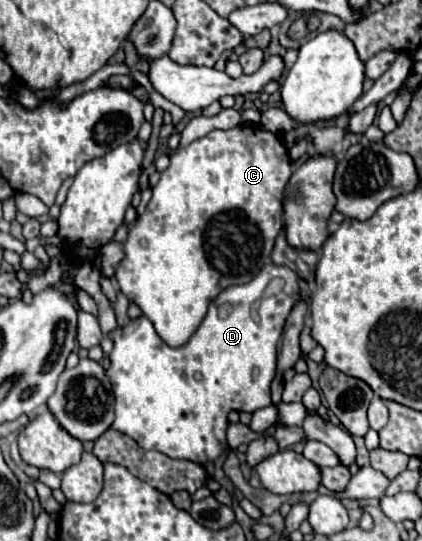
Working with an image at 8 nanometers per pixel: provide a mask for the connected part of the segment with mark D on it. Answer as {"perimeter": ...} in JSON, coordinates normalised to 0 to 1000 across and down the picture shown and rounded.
{"perimeter":[[[628,492],[595,521],[585,525],[571,525],[571,529],[543,529],[533,532],[495,566],[495,577],[486,584],[486,591],[476,595],[476,603],[467,606],[467,614],[453,621],[453,628],[434,640],[434,643],[405,643],[396,640],[367,614],[363,599],[334,584],[325,591],[310,591],[296,606],[273,606],[263,614],[268,621],[268,651],[258,654],[258,665],[263,665],[263,680],[254,684],[254,695],[263,699],[263,710],[268,710],[268,725],[273,725],[273,780],[268,780],[268,791],[310,806],[334,828],[348,828],[348,832],[372,832],[372,835],[386,835],[391,843],[405,843],[405,847],[419,847],[419,850],[453,850],[453,854],[467,854],[467,858],[491,858],[491,854],[505,854],[514,850],[538,828],[538,813],[533,813],[533,799],[538,799],[538,765],[547,758],[562,758],[562,762],[609,762],[614,754],[628,754],[628,750],[642,750],[642,728],[637,728],[637,710],[652,695],[652,673],[656,673],[656,632],[666,625],[666,614],[671,614],[671,603],[675,603],[675,591],[680,584],[690,580],[694,566],[704,562],[709,555],[709,514],[699,503],[690,503],[680,492]]]}

